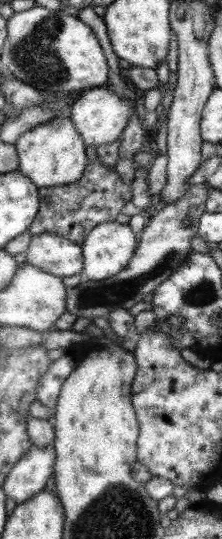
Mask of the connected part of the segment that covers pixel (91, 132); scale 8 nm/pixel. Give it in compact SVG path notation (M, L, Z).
M96 87L82 92L80 97L75 99L70 119L74 121L75 127L83 135L87 147L97 148L116 142L116 138L122 134L132 113L133 108L128 99L122 100L107 88Z

